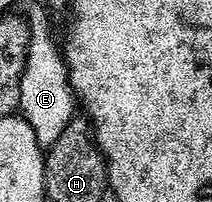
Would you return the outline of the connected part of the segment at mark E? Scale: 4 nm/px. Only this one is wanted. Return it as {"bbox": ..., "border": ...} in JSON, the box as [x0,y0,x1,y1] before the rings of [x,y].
{"bbox":[19,29,78,147],"border":[[[36,29],[30,35],[26,67],[22,71],[22,95],[20,96],[19,116],[24,118],[30,127],[34,127],[34,139],[38,139],[41,147],[47,147],[62,135],[77,112],[78,102],[68,82],[68,67],[64,64],[61,50],[50,34],[44,29]]]}

